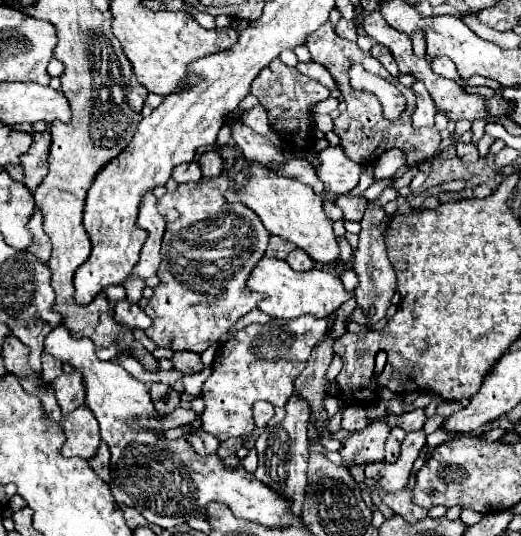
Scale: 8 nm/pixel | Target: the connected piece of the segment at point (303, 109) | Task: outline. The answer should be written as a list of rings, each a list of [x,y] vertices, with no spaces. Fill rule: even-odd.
[[[274,59],[260,73],[260,79],[256,79],[252,83],[252,95],[256,95],[260,105],[266,109],[268,119],[272,123],[272,129],[278,135],[282,135],[288,143],[292,143],[294,147],[304,149],[304,147],[310,145],[310,129],[312,129],[312,109],[310,109],[310,105],[330,97],[330,91],[324,85],[320,85],[318,81],[298,73],[296,67],[288,67],[280,59]]]

